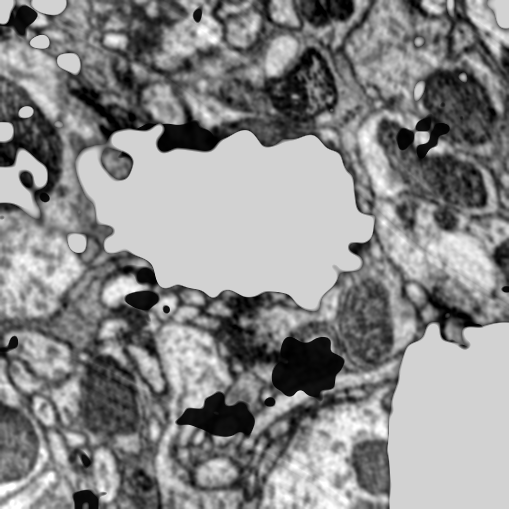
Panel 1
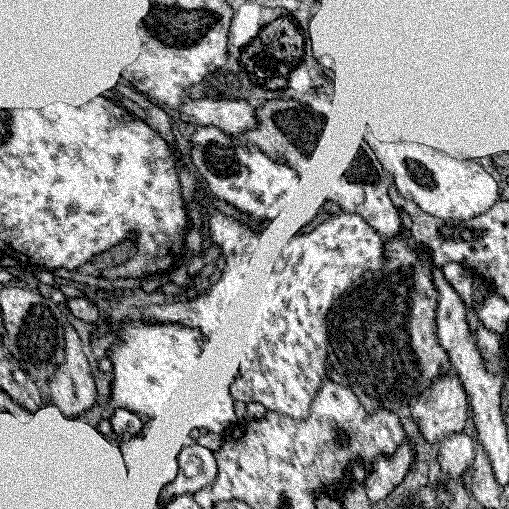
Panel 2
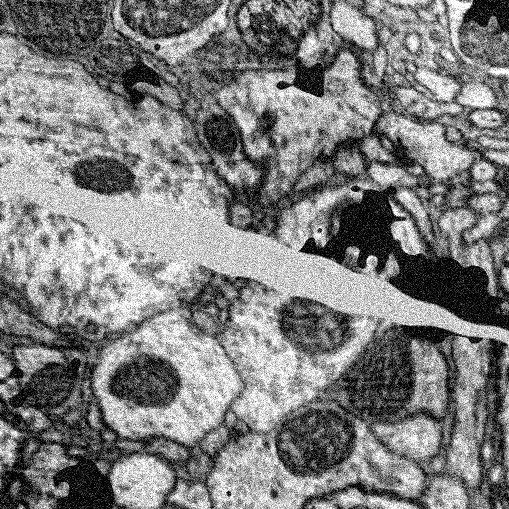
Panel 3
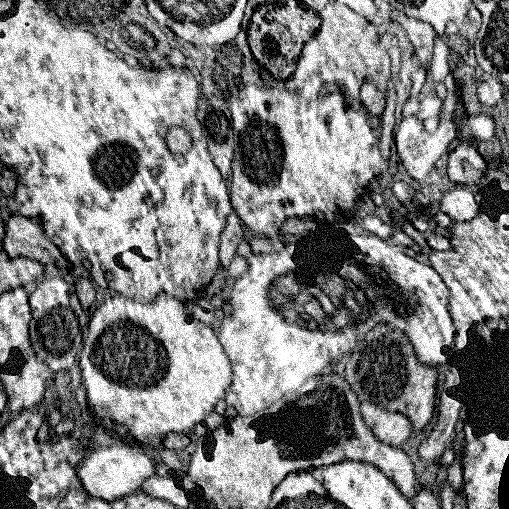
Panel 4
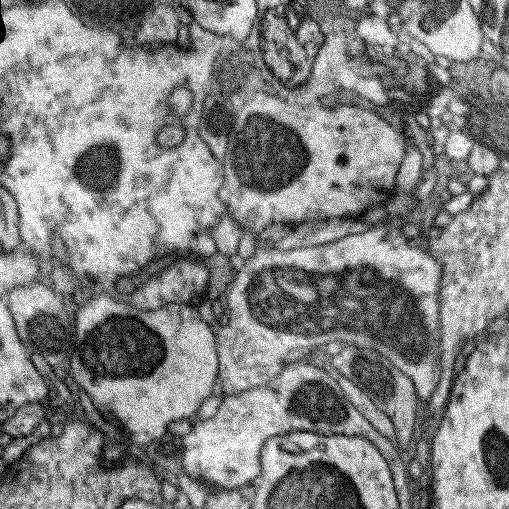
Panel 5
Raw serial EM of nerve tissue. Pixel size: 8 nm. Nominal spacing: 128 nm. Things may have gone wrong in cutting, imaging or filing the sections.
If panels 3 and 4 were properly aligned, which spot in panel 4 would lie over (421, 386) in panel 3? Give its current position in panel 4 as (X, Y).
(413, 385)

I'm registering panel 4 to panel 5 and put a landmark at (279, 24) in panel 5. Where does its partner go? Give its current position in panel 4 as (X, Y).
(262, 10)

